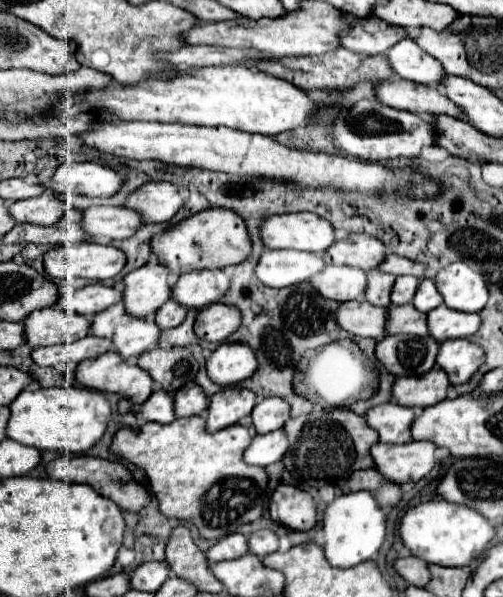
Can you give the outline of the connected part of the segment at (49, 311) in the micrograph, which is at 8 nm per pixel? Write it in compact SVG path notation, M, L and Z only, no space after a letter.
M46 307L30 313L24 321L26 343L36 349L56 343L72 343L90 333L90 319L78 313L68 313L62 307Z

